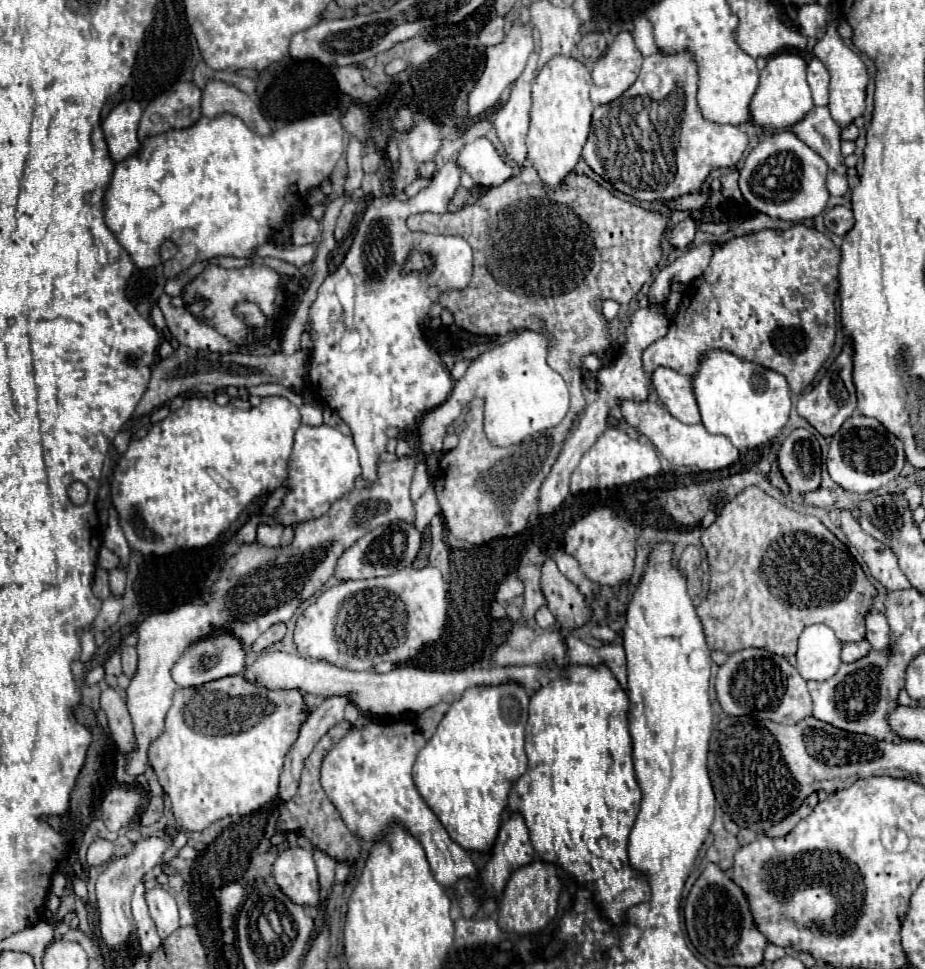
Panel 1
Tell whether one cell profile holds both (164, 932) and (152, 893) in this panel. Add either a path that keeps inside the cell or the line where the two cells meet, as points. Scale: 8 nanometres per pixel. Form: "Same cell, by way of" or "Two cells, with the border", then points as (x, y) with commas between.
Same cell, by way of (161, 903)

